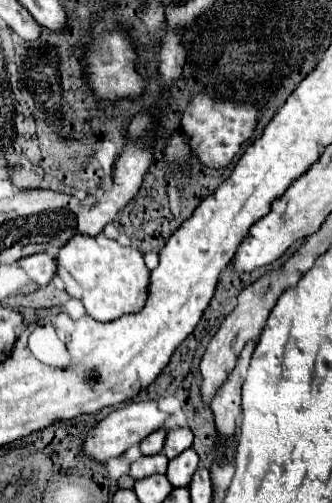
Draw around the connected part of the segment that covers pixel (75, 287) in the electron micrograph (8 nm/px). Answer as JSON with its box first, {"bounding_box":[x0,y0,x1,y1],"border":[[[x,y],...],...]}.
{"bounding_box":[57,233,149,321],"border":[[[103,233],[95,237],[75,235],[59,249],[57,275],[65,281],[71,297],[79,299],[87,313],[97,321],[113,321],[127,313],[137,313],[145,307],[149,291],[149,269],[143,255],[133,247],[121,247]]]}

